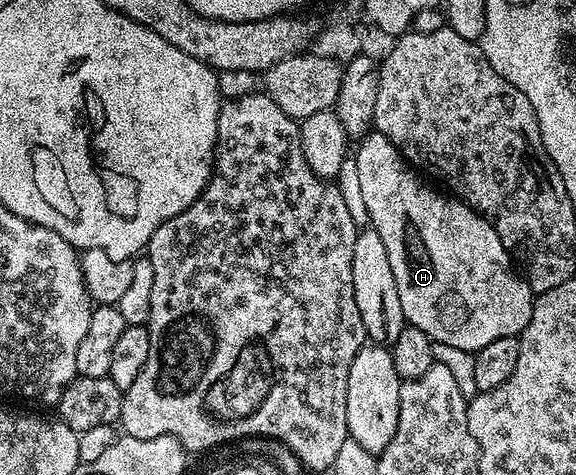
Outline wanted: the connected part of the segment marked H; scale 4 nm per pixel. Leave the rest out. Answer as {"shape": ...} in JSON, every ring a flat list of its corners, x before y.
{"shape":[[379,130,360,137,355,158,369,222,372,230,383,237,383,245,387,245,387,261,391,261,391,273,395,273,395,289,399,289,399,305,403,305,406,324,423,329,434,343,455,345,455,349,470,353,483,349,495,337,520,336,527,321,531,321,535,293,510,259,493,226,460,199,440,195,420,183,396,145]]}

